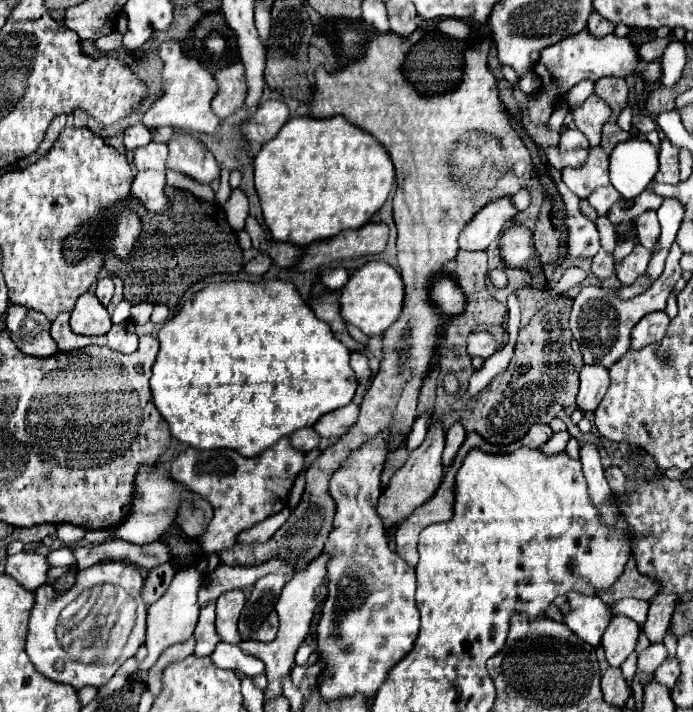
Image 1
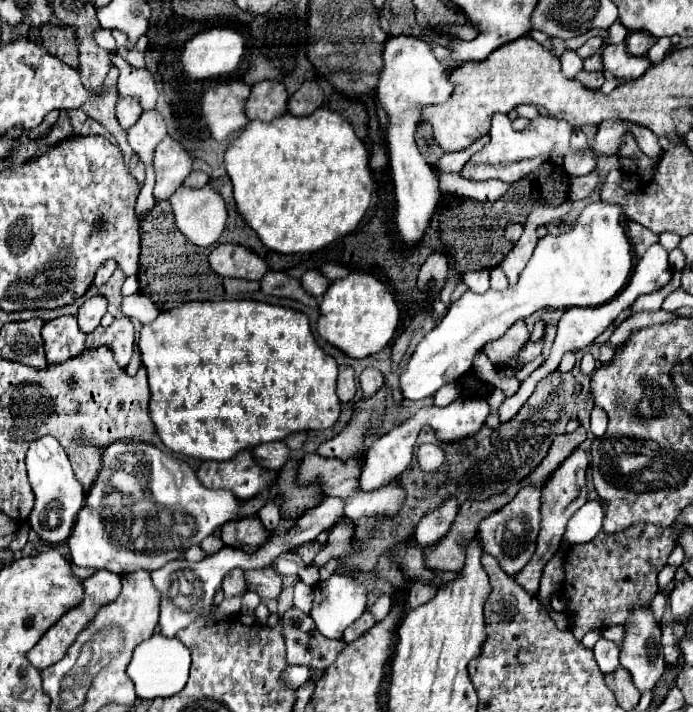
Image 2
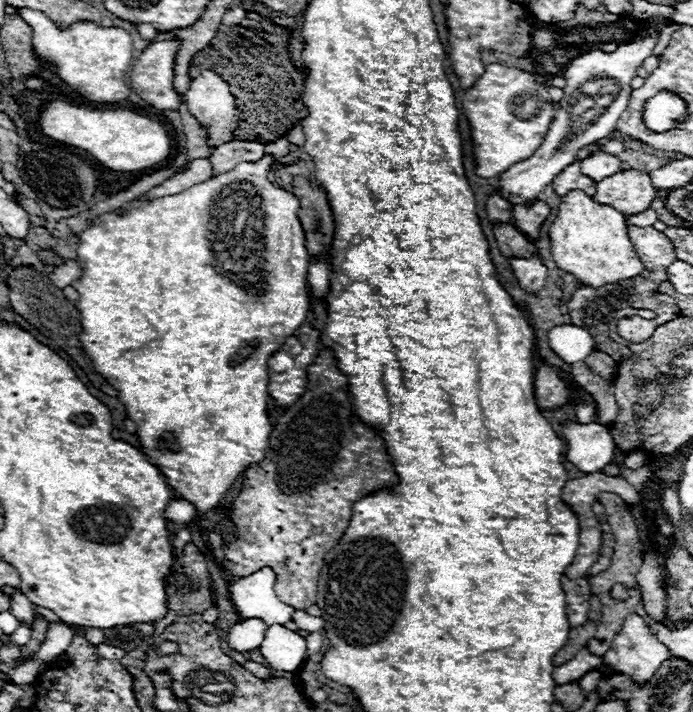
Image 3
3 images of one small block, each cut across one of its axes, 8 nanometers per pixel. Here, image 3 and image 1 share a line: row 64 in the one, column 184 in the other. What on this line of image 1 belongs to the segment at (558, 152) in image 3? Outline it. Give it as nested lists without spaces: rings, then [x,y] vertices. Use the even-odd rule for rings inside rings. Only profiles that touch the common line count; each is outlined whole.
[[[208,554],[206,560],[202,560],[200,564],[192,566],[192,568],[184,568],[178,570],[172,584],[168,586],[168,590],[164,592],[164,596],[160,600],[156,600],[150,608],[148,608],[148,636],[146,636],[146,648],[148,648],[148,656],[142,662],[134,660],[134,668],[136,670],[148,670],[154,666],[154,662],[158,660],[158,656],[172,644],[184,642],[192,636],[196,622],[198,622],[198,612],[200,612],[200,602],[198,602],[198,590],[202,586],[202,580],[206,576],[206,572],[214,572],[218,568],[218,554]]]

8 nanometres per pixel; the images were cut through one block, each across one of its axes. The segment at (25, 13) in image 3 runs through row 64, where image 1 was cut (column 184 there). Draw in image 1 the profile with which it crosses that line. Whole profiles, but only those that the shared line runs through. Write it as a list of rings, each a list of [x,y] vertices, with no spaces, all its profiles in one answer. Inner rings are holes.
[[[164,42],[160,46],[158,54],[160,54],[160,60],[164,62],[164,68],[160,72],[160,80],[164,86],[162,86],[160,100],[154,102],[144,116],[146,124],[150,128],[170,124],[178,130],[216,134],[222,120],[210,108],[210,102],[218,92],[218,84],[216,84],[214,76],[198,60],[184,56],[178,42]]]

